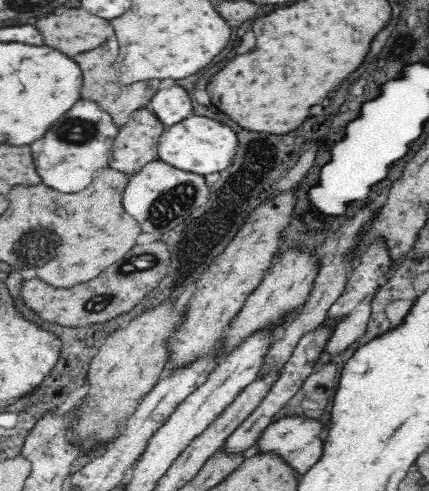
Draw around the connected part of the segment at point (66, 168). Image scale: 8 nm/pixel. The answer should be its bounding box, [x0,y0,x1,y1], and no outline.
[30,98,119,194]

